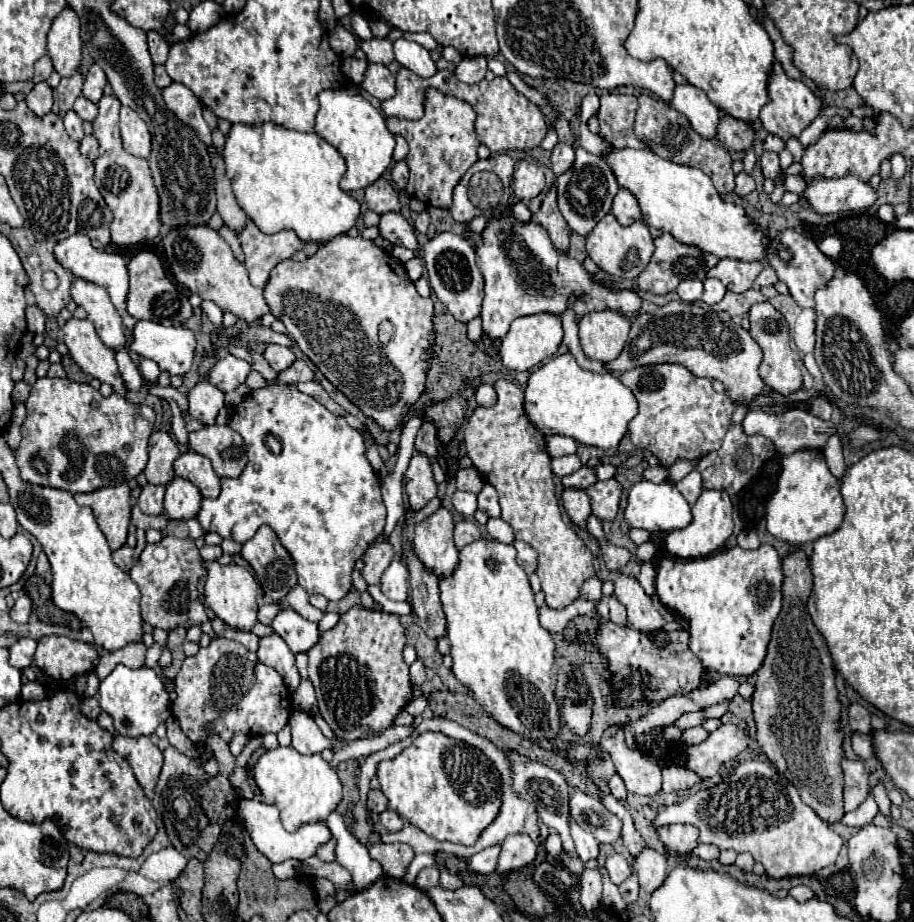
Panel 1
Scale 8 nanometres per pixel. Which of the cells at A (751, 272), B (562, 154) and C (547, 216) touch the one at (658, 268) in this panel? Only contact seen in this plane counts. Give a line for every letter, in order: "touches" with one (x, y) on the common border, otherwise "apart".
A: touches (712, 267)
B: apart
C: apart

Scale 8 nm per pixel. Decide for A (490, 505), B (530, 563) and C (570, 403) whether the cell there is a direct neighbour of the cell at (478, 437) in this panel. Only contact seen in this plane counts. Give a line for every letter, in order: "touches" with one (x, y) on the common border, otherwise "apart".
A: touches (498, 496)
B: touches (533, 549)
C: touches (528, 417)

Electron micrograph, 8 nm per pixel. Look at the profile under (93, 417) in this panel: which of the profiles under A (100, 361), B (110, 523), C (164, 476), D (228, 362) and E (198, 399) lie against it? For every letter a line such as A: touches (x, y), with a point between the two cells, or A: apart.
A: touches (119, 394)
B: touches (99, 488)
C: touches (147, 450)
D: apart
E: apart

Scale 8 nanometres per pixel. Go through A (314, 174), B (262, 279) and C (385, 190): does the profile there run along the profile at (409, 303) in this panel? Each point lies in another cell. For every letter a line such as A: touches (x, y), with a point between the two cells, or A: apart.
A: touches (332, 239)
B: touches (272, 269)
C: apart

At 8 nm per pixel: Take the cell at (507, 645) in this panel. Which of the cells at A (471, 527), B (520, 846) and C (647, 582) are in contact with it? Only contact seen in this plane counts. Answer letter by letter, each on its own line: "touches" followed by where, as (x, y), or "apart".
A: touches (470, 542)
B: apart
C: apart

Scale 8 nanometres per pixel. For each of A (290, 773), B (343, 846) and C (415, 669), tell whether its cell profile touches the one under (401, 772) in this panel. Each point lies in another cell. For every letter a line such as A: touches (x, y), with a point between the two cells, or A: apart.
A: apart
B: apart
C: apart

